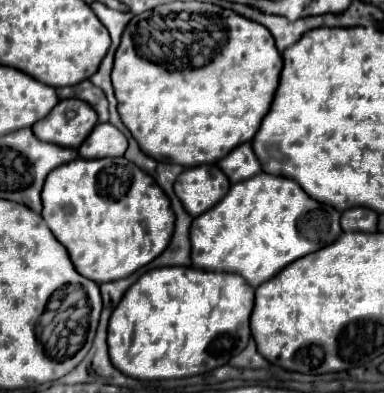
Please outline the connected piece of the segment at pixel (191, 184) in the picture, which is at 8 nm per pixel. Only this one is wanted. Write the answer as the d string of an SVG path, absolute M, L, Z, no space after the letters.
M200 165L198 169L186 169L182 177L174 183L174 191L182 203L182 207L192 215L198 217L212 209L226 193L228 181L220 173L218 167Z

